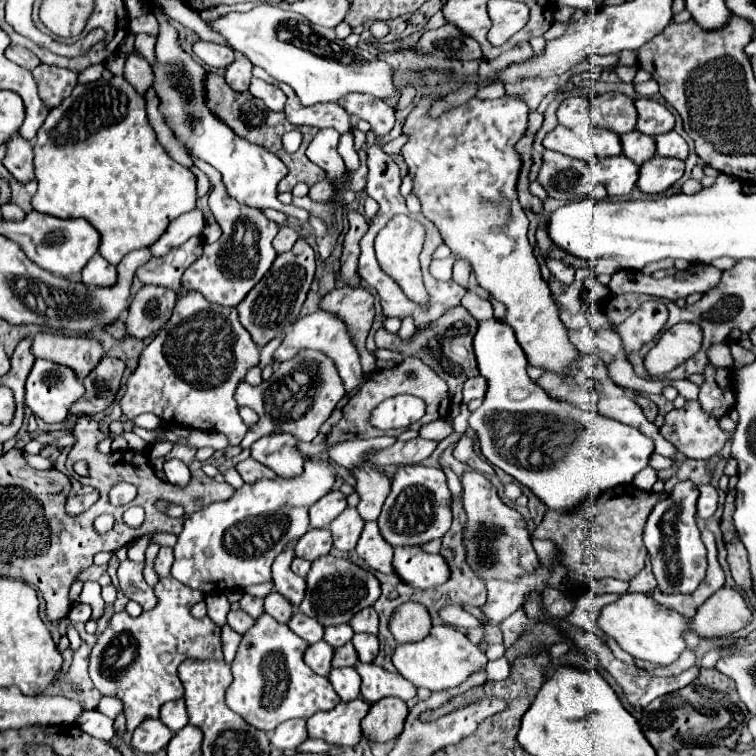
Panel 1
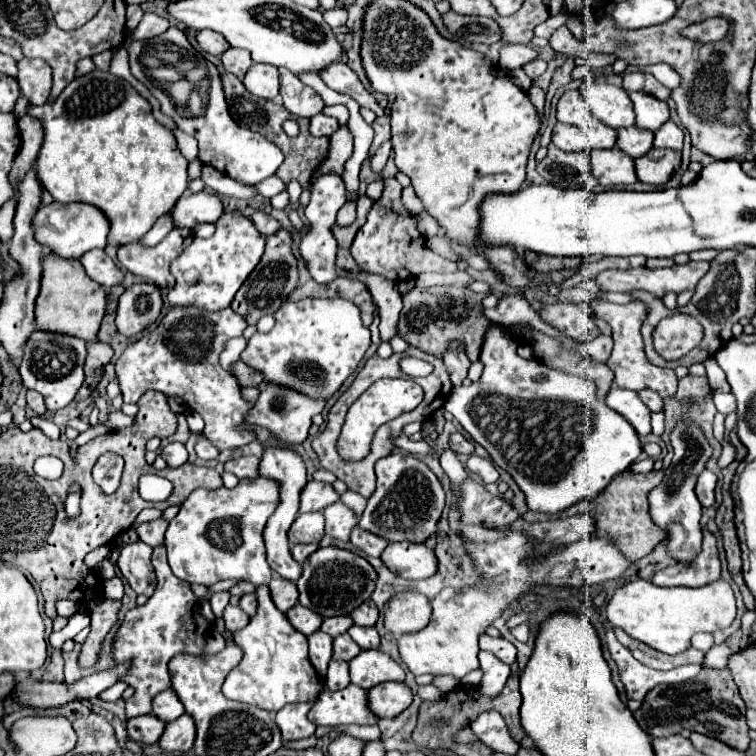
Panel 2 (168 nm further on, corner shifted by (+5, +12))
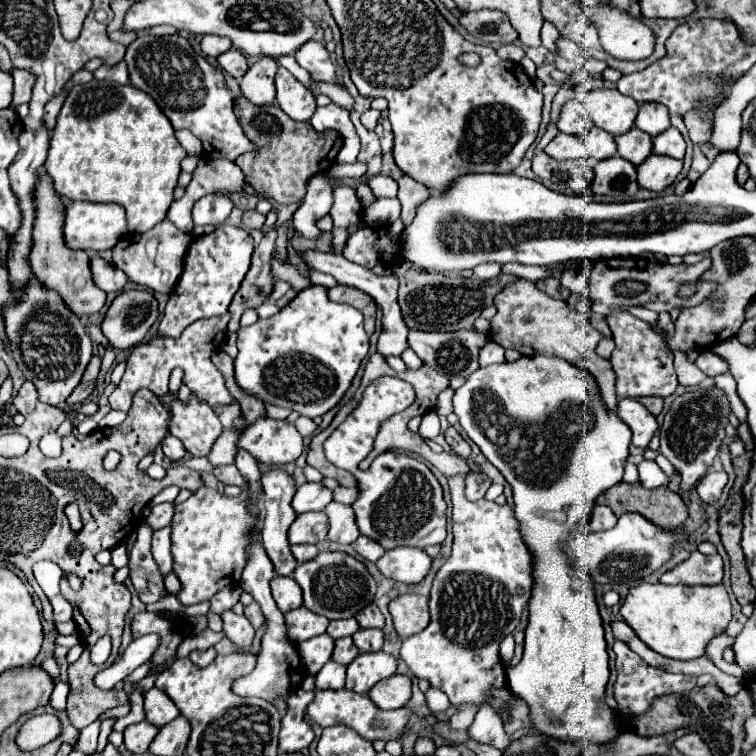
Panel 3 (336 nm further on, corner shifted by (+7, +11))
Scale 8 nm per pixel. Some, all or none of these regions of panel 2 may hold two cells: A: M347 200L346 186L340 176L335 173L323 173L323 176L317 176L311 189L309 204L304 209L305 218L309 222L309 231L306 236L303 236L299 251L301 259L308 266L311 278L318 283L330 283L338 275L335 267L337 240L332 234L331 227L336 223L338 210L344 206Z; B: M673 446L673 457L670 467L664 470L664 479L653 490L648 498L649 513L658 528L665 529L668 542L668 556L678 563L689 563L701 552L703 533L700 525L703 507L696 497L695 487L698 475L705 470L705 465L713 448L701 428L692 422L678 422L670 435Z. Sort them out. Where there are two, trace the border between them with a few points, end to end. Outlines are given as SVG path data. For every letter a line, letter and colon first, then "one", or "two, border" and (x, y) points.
A: one
B: one

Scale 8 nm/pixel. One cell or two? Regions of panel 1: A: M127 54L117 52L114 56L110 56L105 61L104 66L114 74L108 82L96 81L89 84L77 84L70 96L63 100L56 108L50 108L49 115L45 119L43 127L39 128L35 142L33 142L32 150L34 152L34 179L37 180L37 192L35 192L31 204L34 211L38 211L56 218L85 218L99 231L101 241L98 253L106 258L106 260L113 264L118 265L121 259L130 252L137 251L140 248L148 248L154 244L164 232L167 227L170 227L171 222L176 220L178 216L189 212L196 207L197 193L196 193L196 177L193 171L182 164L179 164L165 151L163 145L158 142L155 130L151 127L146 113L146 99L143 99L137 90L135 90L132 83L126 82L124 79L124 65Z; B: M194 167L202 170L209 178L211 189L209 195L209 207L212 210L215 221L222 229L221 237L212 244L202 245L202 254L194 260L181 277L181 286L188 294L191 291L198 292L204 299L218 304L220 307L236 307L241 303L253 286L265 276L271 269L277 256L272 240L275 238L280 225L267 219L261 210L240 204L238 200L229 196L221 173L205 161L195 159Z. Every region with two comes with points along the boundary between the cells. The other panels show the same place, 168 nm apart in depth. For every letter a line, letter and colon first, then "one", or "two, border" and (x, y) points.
A: one
B: one

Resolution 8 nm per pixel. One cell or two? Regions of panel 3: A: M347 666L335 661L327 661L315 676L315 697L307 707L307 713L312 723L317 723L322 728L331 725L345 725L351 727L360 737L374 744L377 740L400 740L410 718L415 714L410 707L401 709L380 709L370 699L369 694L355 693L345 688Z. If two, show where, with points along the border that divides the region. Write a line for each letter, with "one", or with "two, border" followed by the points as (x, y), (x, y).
A: two, border (344, 688), (329, 689), (315, 690)

